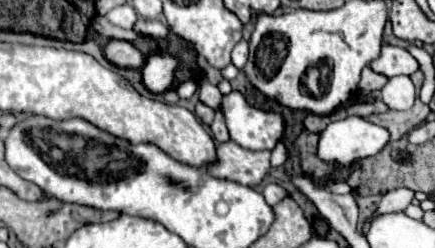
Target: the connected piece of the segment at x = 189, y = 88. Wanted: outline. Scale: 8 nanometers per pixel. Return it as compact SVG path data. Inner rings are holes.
M187 80L178 85L176 91L180 97L180 99L190 99L196 92L197 83L193 80Z

